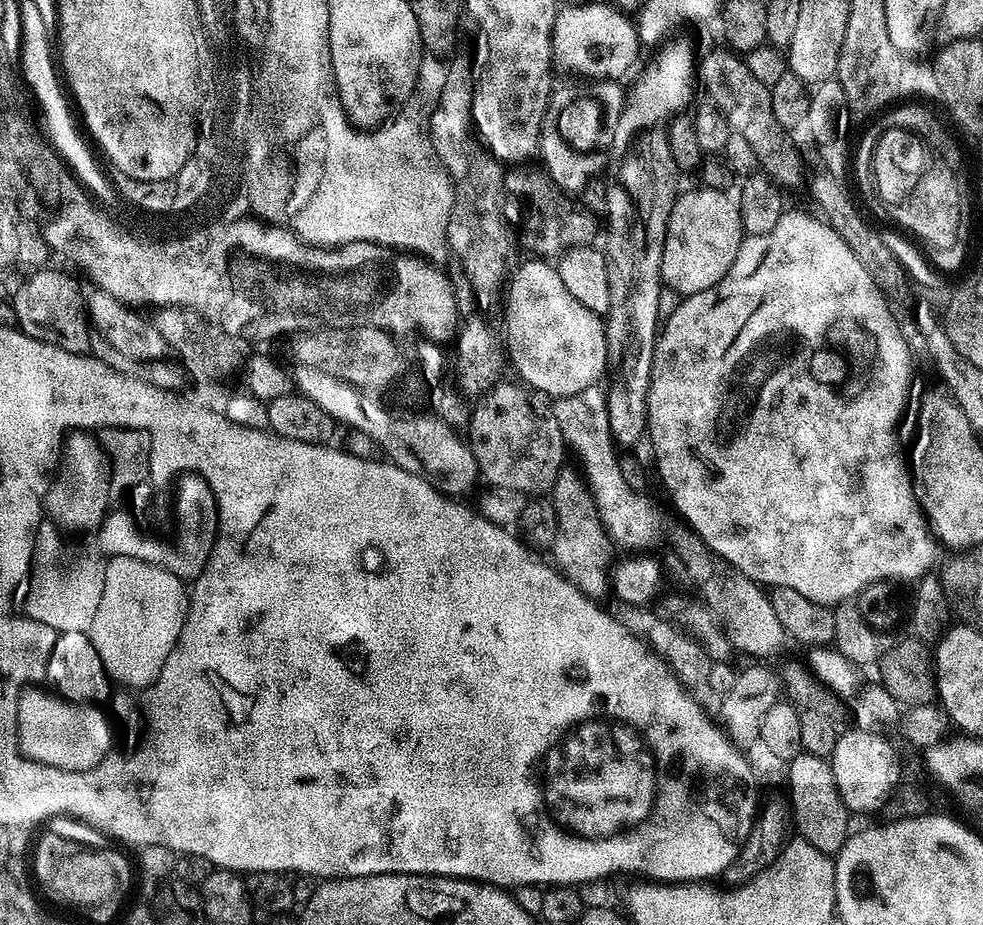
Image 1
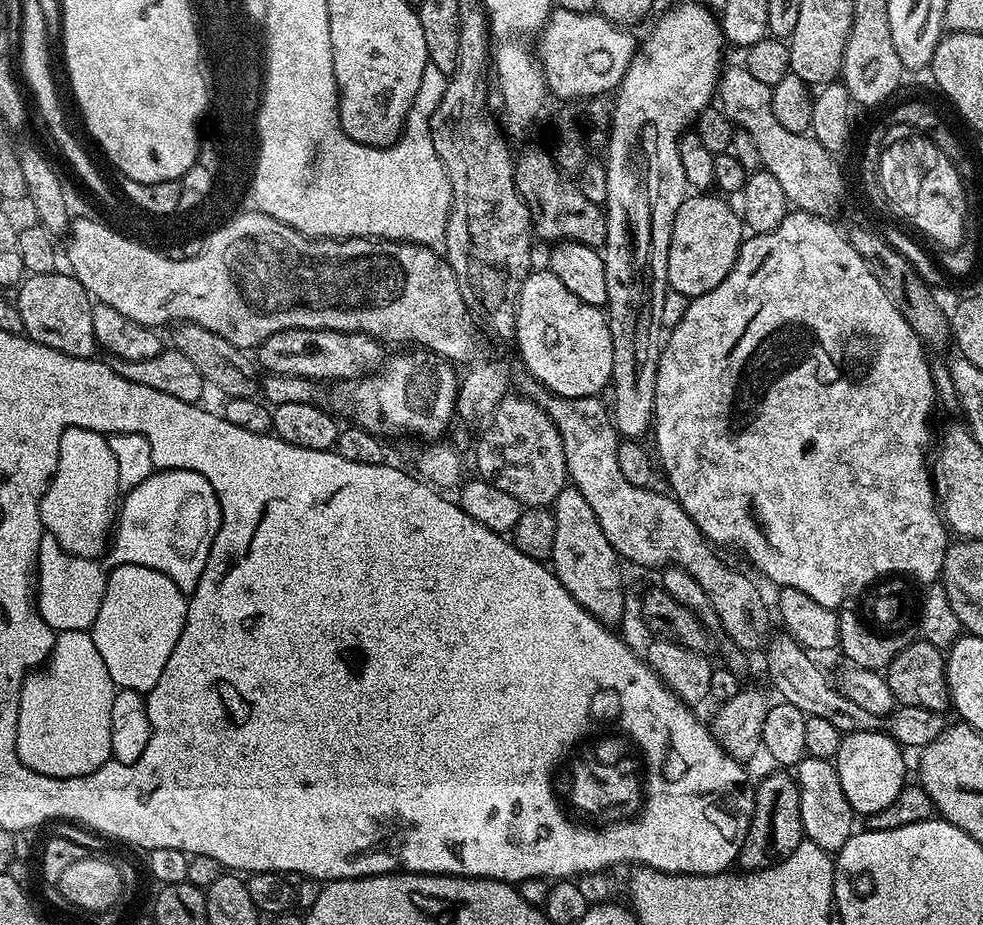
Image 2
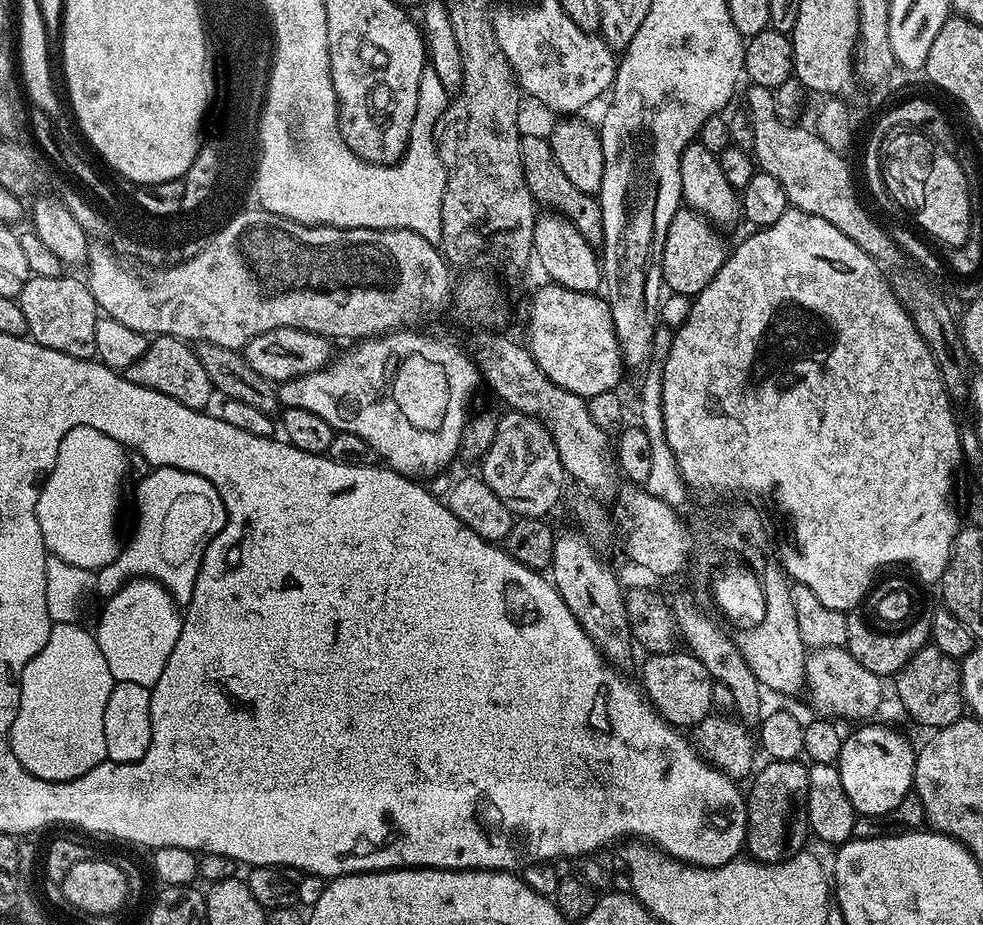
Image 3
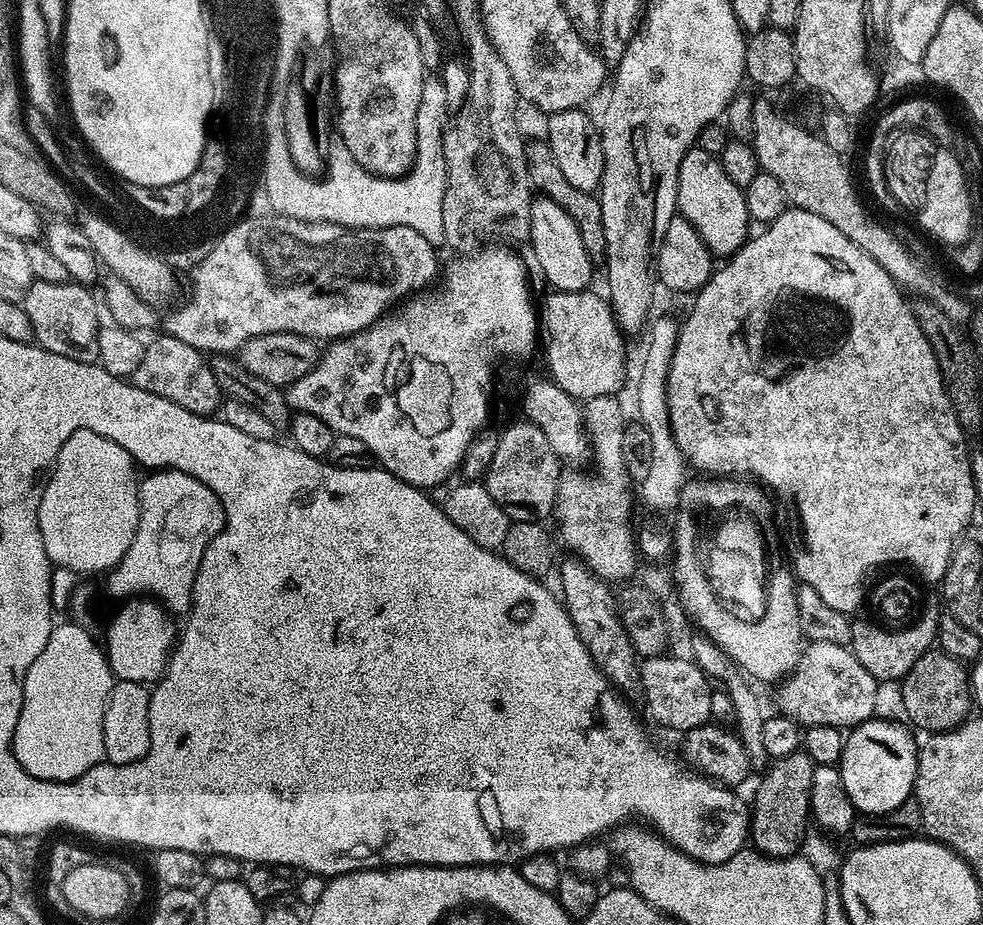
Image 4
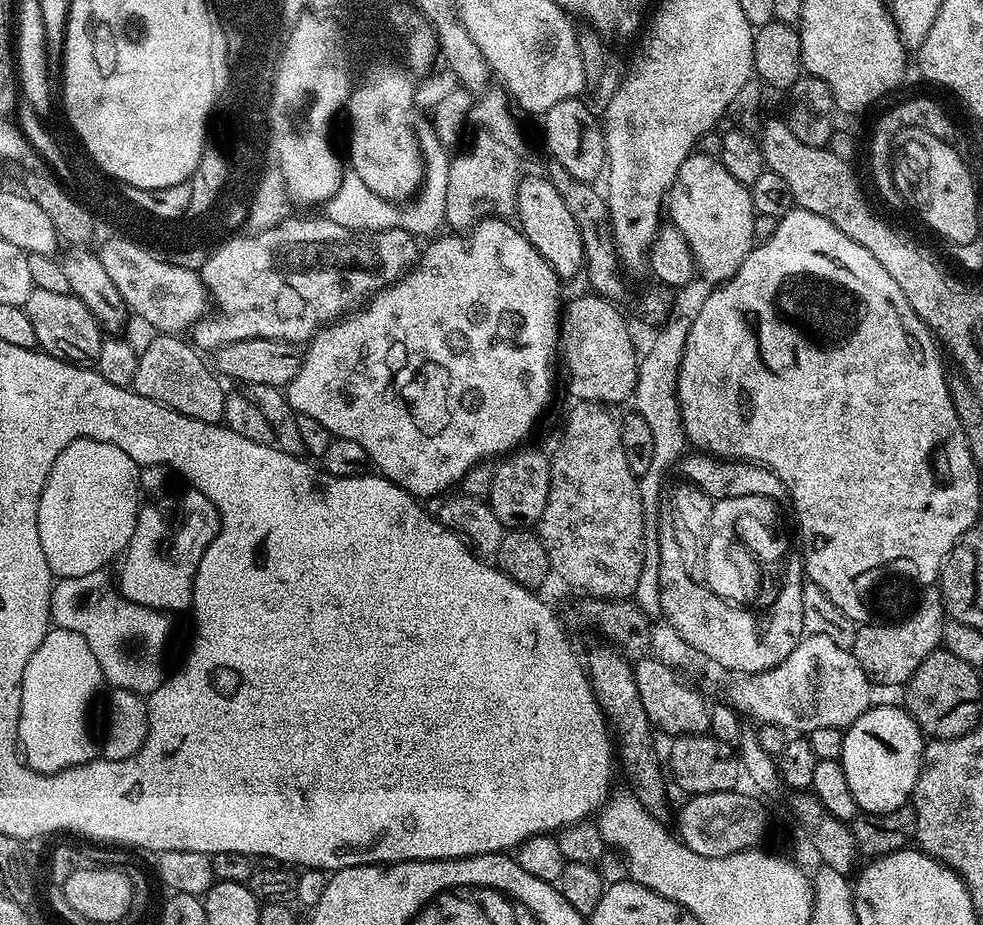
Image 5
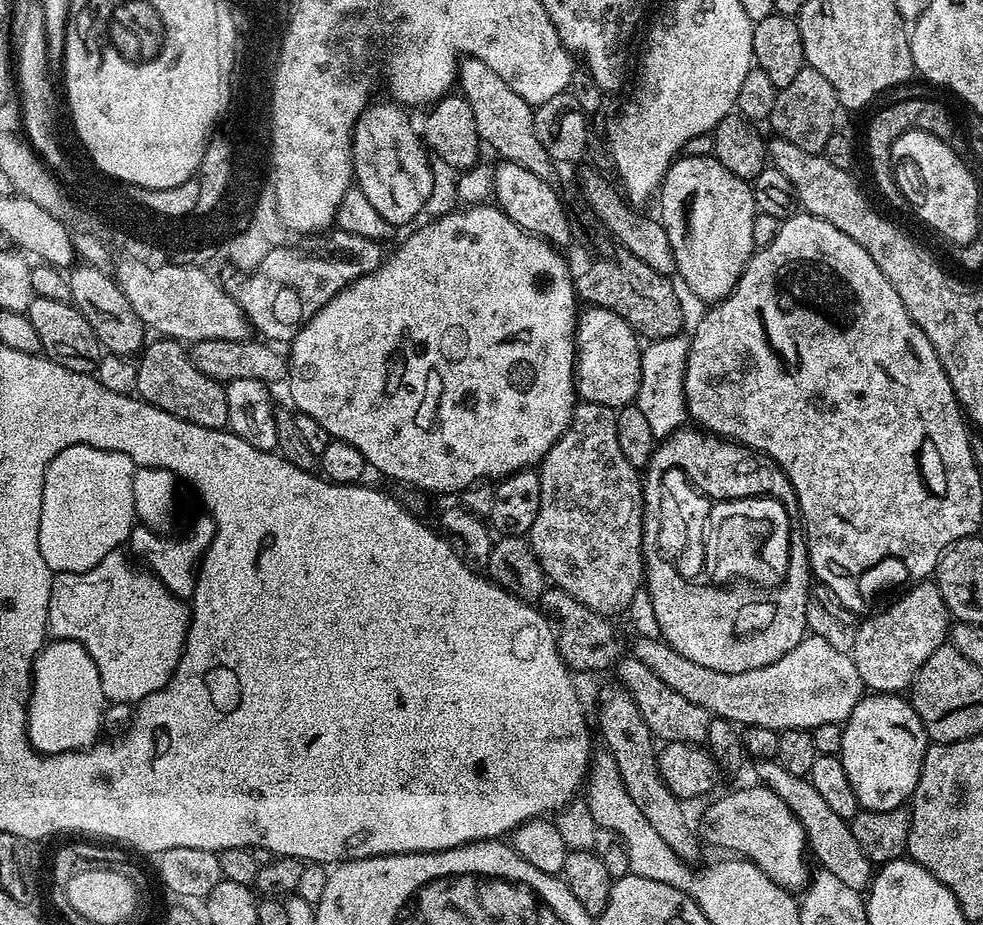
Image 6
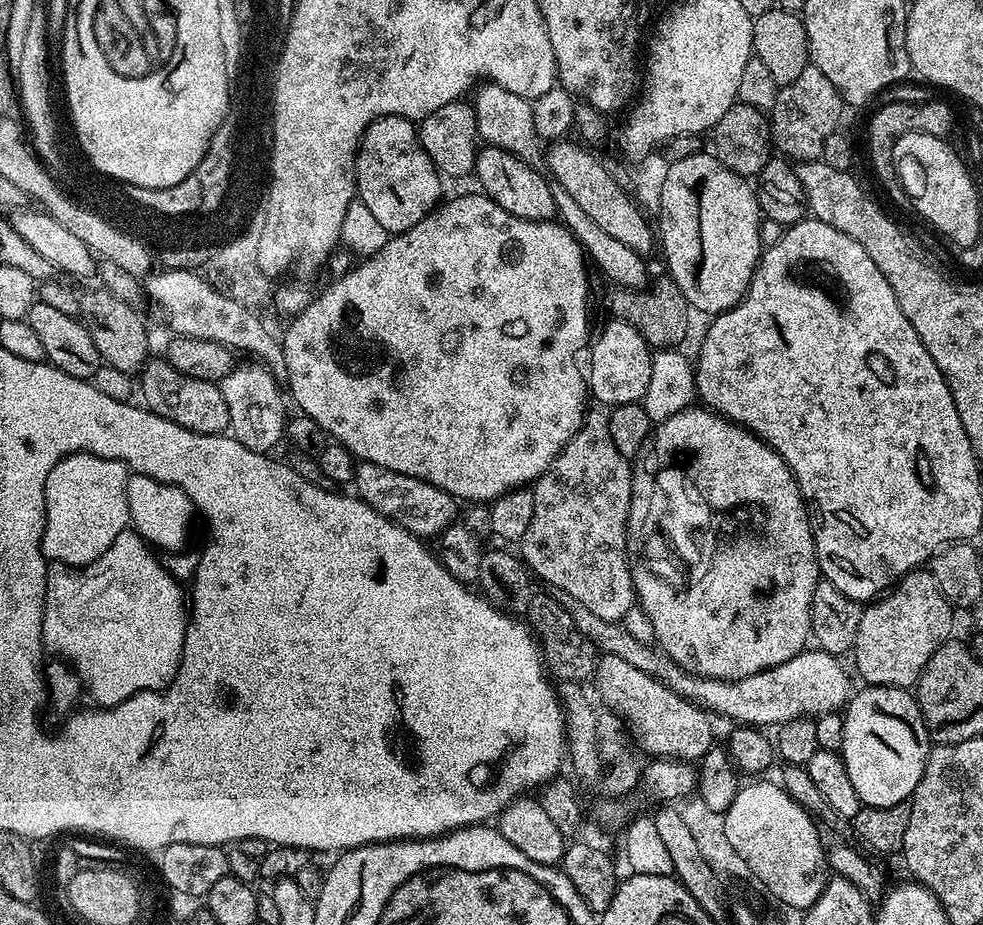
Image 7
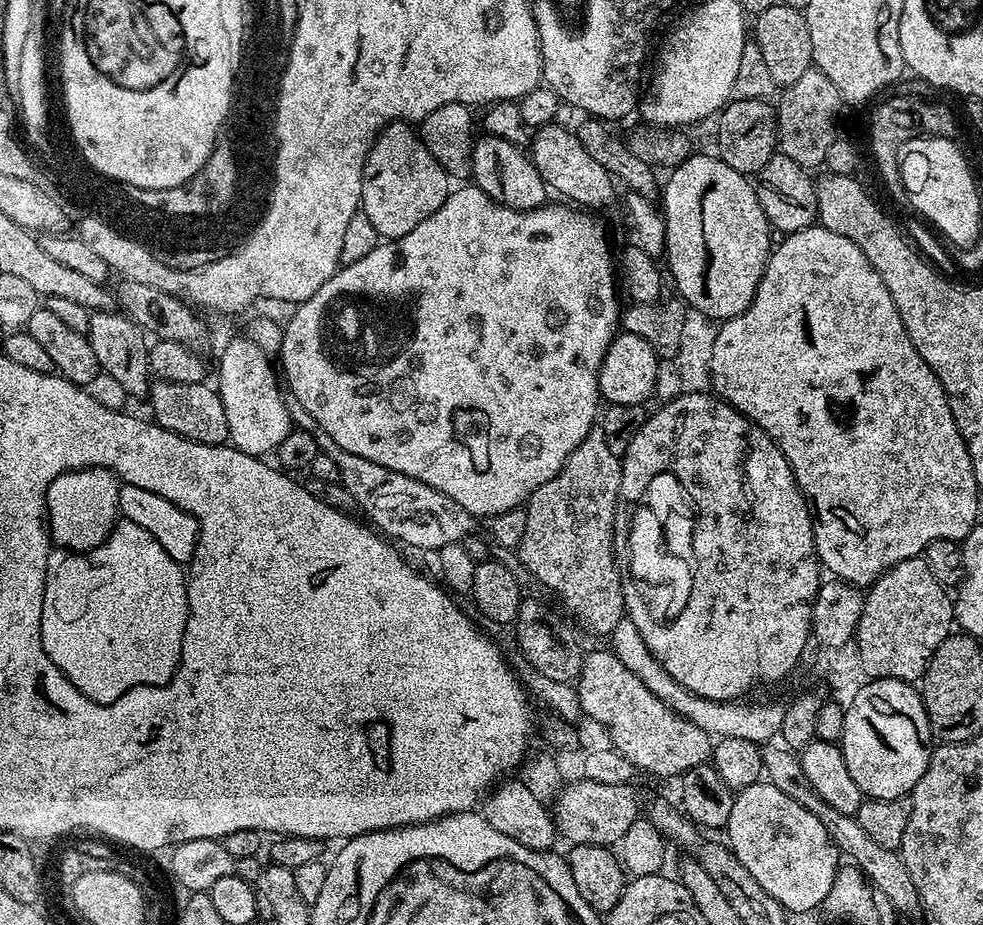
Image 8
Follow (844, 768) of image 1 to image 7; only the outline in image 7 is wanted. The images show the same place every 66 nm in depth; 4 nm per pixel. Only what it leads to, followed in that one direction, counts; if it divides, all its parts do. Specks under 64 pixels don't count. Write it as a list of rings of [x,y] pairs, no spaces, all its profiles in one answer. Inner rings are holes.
[[[864,686],[861,689],[861,692],[859,689],[851,697],[842,712],[844,733],[839,753],[844,759],[846,774],[850,774],[850,783],[854,785],[854,791],[857,792],[860,803],[865,808],[885,808],[905,803],[926,770],[930,751],[928,727],[922,718],[922,710],[915,695],[903,688]]]

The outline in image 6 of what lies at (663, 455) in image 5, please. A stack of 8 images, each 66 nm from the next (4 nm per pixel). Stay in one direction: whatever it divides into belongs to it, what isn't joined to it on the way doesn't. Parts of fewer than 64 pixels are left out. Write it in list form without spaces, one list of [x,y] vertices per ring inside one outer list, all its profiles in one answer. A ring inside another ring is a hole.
[[[685,334],[658,339],[647,343],[641,351],[642,378],[639,380],[635,406],[648,420],[658,440],[672,435],[689,419],[685,404],[685,372],[691,339]]]

